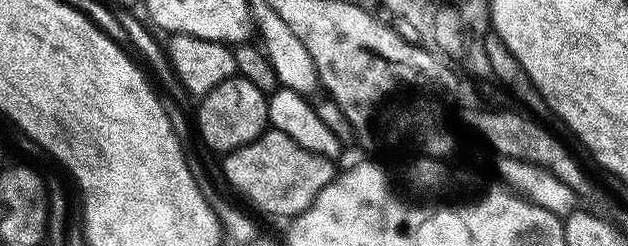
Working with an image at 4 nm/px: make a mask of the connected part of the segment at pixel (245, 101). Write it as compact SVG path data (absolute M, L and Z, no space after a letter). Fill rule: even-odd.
M242 75L215 85L206 95L200 96L197 107L197 131L213 151L228 153L255 141L269 127L269 100L266 92L255 89Z

